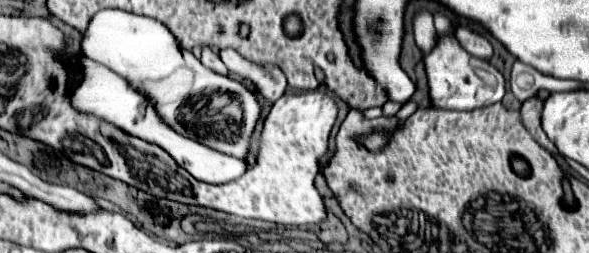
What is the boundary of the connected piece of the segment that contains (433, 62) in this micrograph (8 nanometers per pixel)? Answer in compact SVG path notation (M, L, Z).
M451 23L451 31L439 37L433 51L423 59L429 79L431 103L437 109L451 109L451 111L473 111L479 107L487 107L491 103L499 103L505 95L503 75L487 61L481 61L479 57L467 53L455 39L455 31L457 25Z

